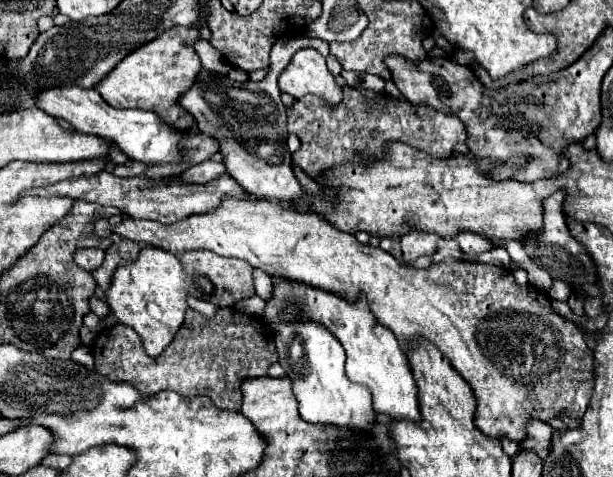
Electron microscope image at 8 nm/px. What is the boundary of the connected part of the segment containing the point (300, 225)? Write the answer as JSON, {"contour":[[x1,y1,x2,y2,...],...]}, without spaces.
{"contour":[[224,198,222,204,210,212,210,214,196,214,196,216,190,216,178,224,161,224,157,221,149,221,142,219,124,219,118,226,112,228,112,232,118,232,122,238,128,238,128,240,134,240,138,244,150,244,150,246,156,246,156,248,162,248,162,250,168,250,176,256,182,256,186,250,212,250,220,256,232,256,232,258,240,258,240,260,246,260,250,266,254,268,260,268,264,270,266,274,274,276,274,278,288,278,288,280,298,280,298,282,304,282,304,284,310,284,314,288,322,288,322,290,328,290,328,292,334,292,334,294,340,294,348,300,356,300,358,294,362,292,366,298,368,298,368,304,370,304,370,310,374,312,376,320,380,324,384,324,386,328,390,328,400,342,410,342,414,336,416,338,426,338,430,342,434,342,438,346,438,350,450,360,452,368,472,386,474,390,474,396,478,400,478,410,476,410,476,426,488,436,488,438,508,438,508,440,514,440,514,442,522,442,528,432,526,432,526,424,528,420,532,418,538,418,542,422,548,422,550,418,558,418,562,412,566,412,570,418,582,418,588,404,590,404,590,396,592,396,592,388,594,388,594,354,592,350,586,346,584,342,584,336,582,336,582,330,568,318,562,318,560,314,556,314,550,306,550,300,546,298,544,292,536,290,534,286,526,284,526,286,518,286,514,282,514,276,508,272,508,270,502,270,494,264,480,264,480,262,468,262,468,260,444,260,444,262,438,262,438,264,432,264,430,268,406,268,406,266,400,266,396,262,396,258,388,252,384,252,382,248,374,248,370,244,360,244,356,240,354,234,348,234,348,232,342,232,338,228,334,228,328,220,324,220,322,216,314,214,314,212,304,212,304,210,294,210,294,208,282,208,280,204,276,202,268,202,268,200,236,200,236,198]]}

